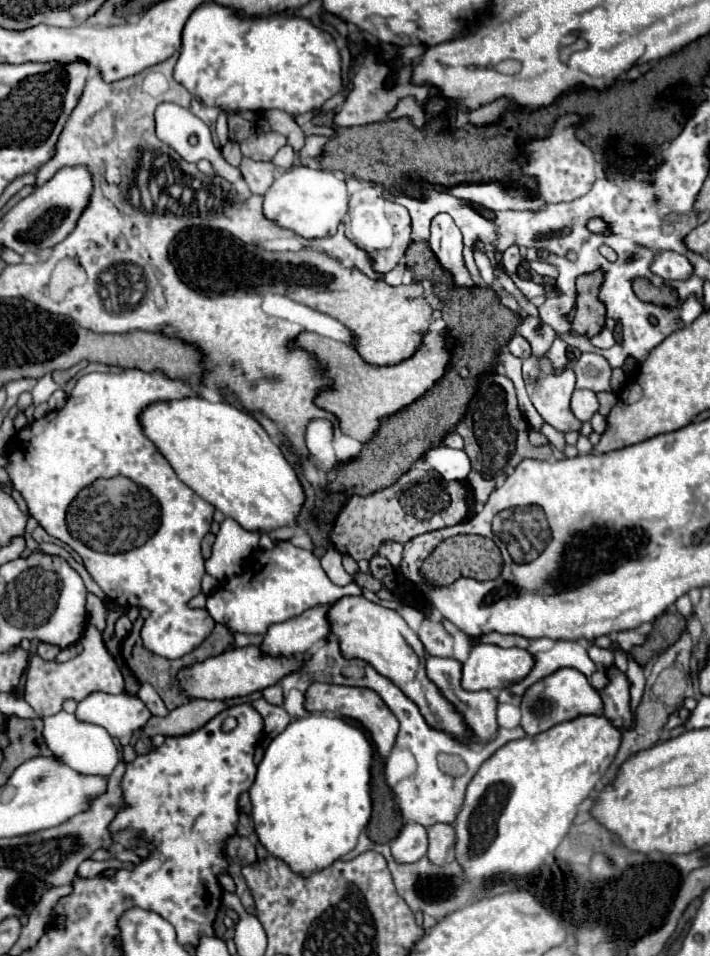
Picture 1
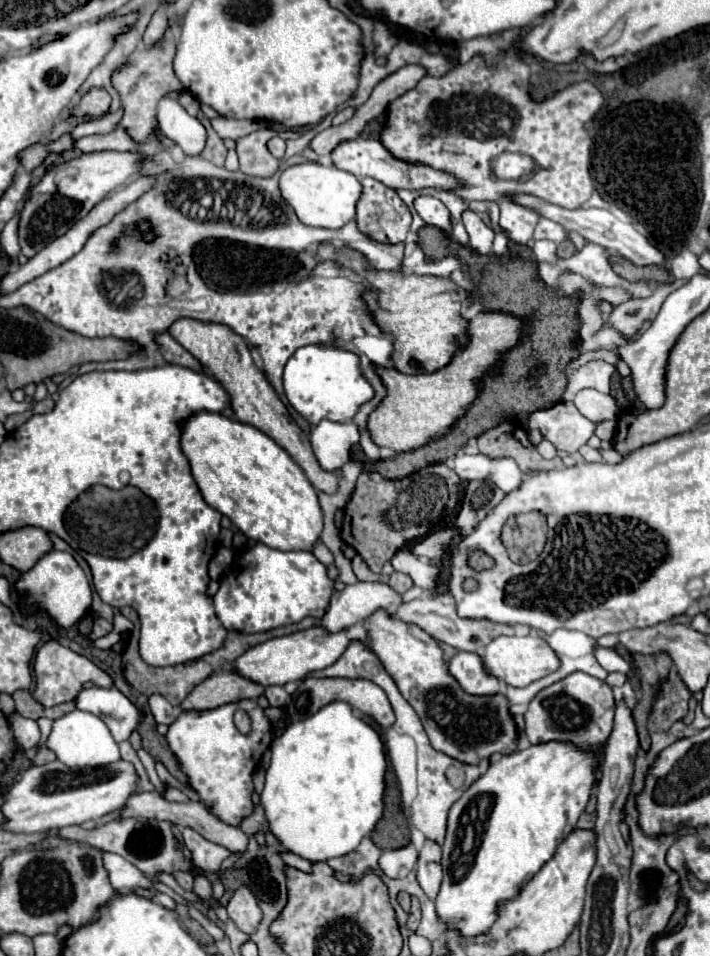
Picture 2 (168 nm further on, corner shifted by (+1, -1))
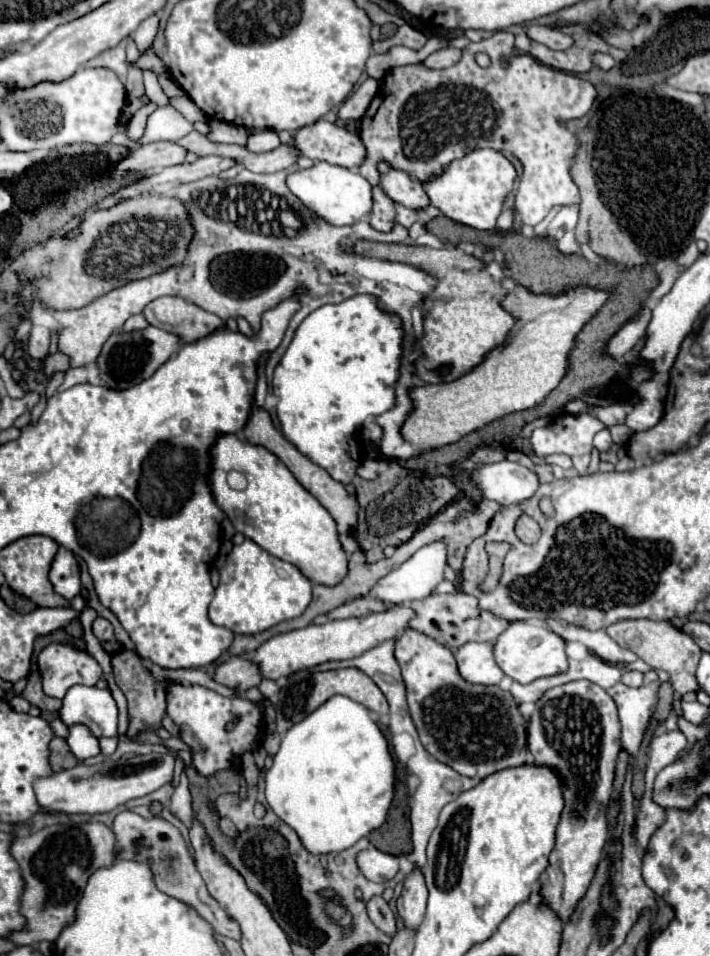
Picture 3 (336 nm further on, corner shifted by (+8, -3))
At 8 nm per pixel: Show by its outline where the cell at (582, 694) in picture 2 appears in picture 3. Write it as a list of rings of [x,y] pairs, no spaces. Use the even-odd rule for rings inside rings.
[[[573,680],[547,690],[529,718],[527,750],[533,754],[535,764],[555,768],[563,780],[565,808],[557,826],[555,848],[549,854],[549,868],[539,876],[539,894],[557,918],[567,922],[585,896],[609,838],[605,808],[613,794],[615,756],[621,750],[615,702],[589,680]]]

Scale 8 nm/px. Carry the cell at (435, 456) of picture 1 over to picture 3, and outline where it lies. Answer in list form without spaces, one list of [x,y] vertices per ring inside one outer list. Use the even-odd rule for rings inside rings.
[[[511,460],[477,464],[471,468],[469,478],[483,492],[483,496],[499,502],[501,506],[531,498],[539,486],[539,480],[531,470]]]

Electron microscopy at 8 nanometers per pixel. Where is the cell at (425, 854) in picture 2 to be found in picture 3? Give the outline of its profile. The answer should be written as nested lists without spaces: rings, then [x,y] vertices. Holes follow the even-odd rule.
[[[415,866],[413,872],[407,874],[407,878],[403,882],[403,892],[397,900],[397,912],[405,920],[409,930],[417,930],[417,926],[421,924],[421,920],[425,916],[427,896],[429,896],[429,892],[425,886],[423,872],[419,866]]]

